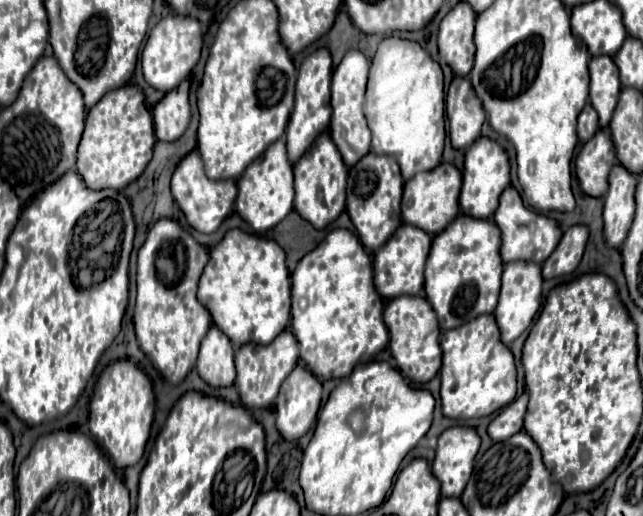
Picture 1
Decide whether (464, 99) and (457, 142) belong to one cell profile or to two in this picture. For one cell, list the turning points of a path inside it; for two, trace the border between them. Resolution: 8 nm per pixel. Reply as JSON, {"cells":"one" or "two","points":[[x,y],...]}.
{"cells":"one","points":[[467,134]]}

